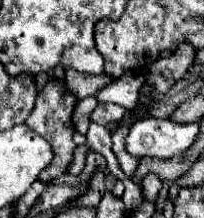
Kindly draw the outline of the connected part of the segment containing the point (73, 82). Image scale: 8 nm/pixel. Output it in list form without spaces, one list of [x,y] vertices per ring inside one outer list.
[[[67,69],[65,71],[65,83],[69,87],[69,91],[77,97],[77,99],[83,99],[83,97],[89,97],[89,95],[95,95],[99,89],[103,89],[105,85],[113,83],[115,77],[107,77],[107,75],[85,75],[85,73],[79,73],[75,69]]]

